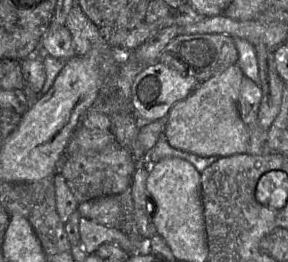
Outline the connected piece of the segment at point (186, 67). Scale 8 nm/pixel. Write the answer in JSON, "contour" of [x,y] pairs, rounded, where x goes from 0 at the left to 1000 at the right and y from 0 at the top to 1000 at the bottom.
{"contour":[[[774,126],[625,130],[563,191],[549,229],[615,267],[708,313],[774,275],[795,252],[826,244],[826,191],[813,145]]]}

